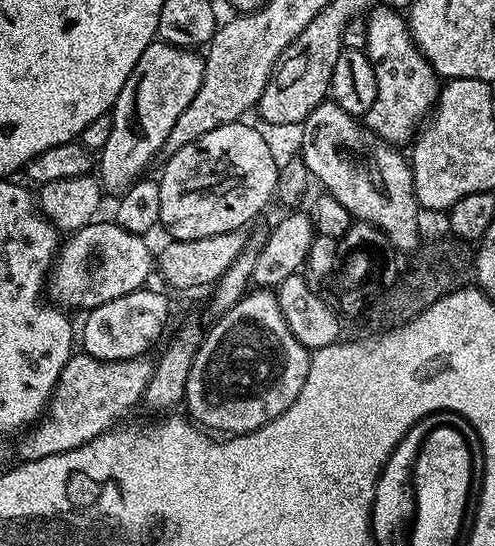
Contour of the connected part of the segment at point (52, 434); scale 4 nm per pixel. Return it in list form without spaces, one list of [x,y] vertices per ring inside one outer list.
[[[85,354],[71,356],[54,387],[54,395],[42,419],[21,437],[21,459],[39,460],[76,450],[125,421],[122,419],[143,399],[154,367],[155,361],[150,358],[101,360]]]

